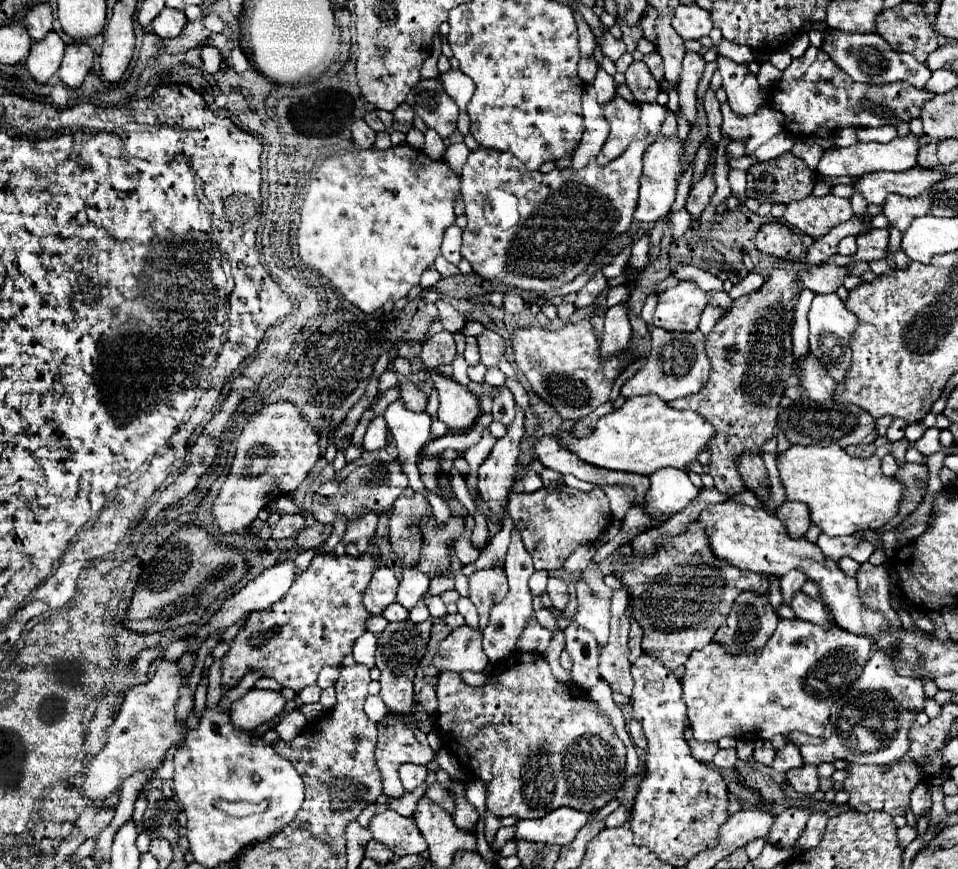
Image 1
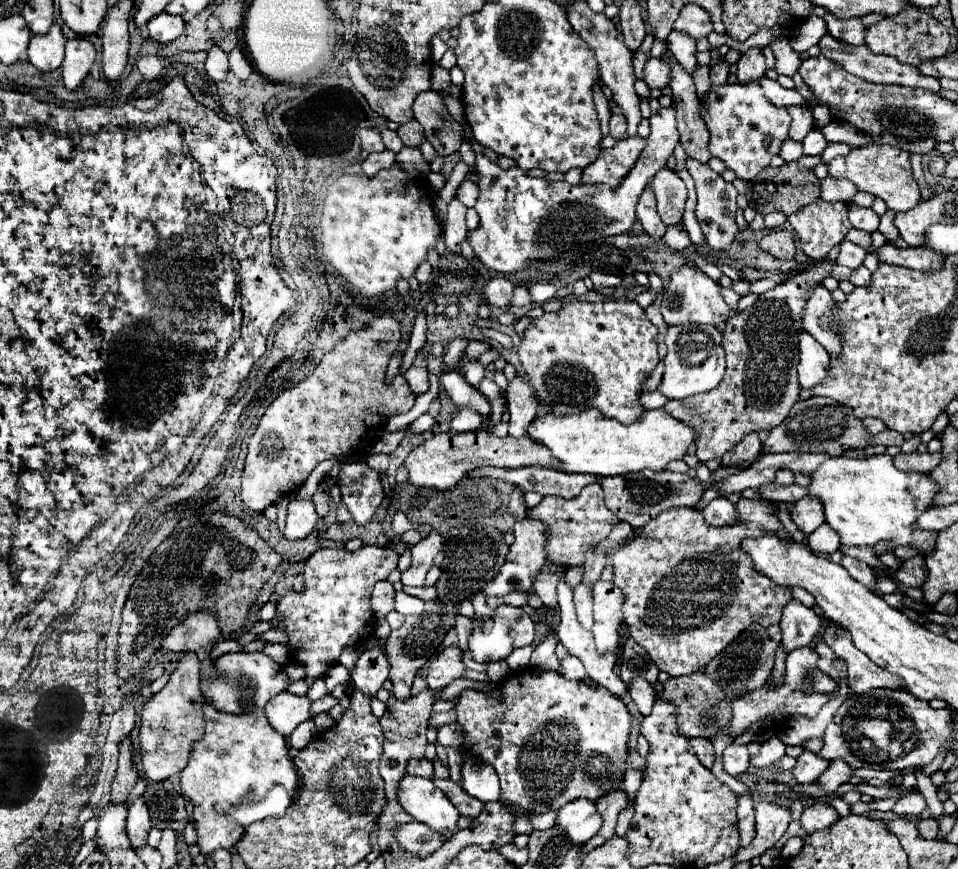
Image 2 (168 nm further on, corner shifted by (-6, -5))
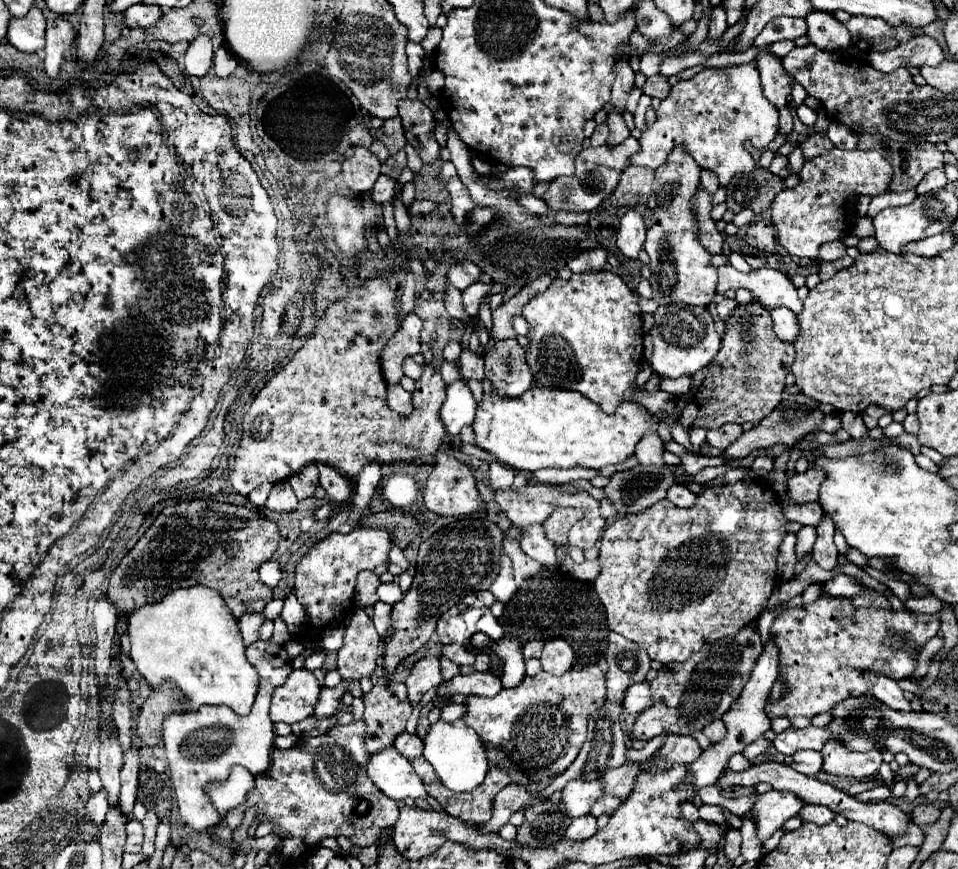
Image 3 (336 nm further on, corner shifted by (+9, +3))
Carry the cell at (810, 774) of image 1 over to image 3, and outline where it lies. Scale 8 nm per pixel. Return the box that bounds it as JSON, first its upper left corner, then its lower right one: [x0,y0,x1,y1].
[824,739,882,779]

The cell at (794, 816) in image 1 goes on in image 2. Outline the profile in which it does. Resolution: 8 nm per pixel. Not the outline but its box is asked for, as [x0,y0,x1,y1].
[801,803,839,835]

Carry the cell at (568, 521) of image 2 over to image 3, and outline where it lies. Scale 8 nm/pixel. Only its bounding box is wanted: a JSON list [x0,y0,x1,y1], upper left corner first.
[544,507,582,545]

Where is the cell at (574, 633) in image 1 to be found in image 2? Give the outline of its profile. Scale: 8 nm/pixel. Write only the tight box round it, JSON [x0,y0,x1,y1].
[575,583,593,629]

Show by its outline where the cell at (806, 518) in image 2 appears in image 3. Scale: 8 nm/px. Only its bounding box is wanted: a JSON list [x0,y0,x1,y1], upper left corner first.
[788,465,826,503]

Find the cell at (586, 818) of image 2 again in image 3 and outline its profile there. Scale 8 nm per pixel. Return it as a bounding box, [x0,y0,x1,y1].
[562,779,604,819]

